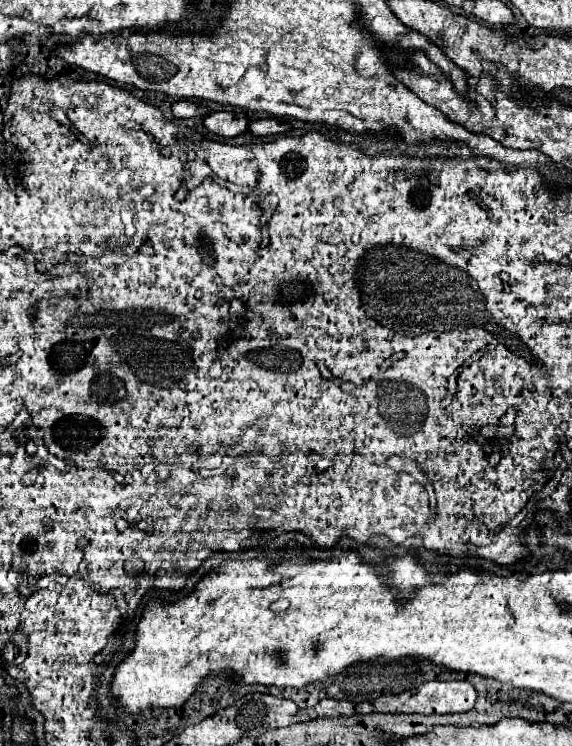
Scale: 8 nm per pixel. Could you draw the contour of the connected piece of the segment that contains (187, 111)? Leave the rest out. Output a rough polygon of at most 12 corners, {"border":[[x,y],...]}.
{"border":[[193,101],[173,103],[173,117],[187,119],[207,115],[205,105]]}

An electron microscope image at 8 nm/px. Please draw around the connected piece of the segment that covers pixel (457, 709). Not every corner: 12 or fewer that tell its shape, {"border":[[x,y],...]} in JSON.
{"border":[[427,681],[355,705],[357,713],[471,711],[469,681]]}

